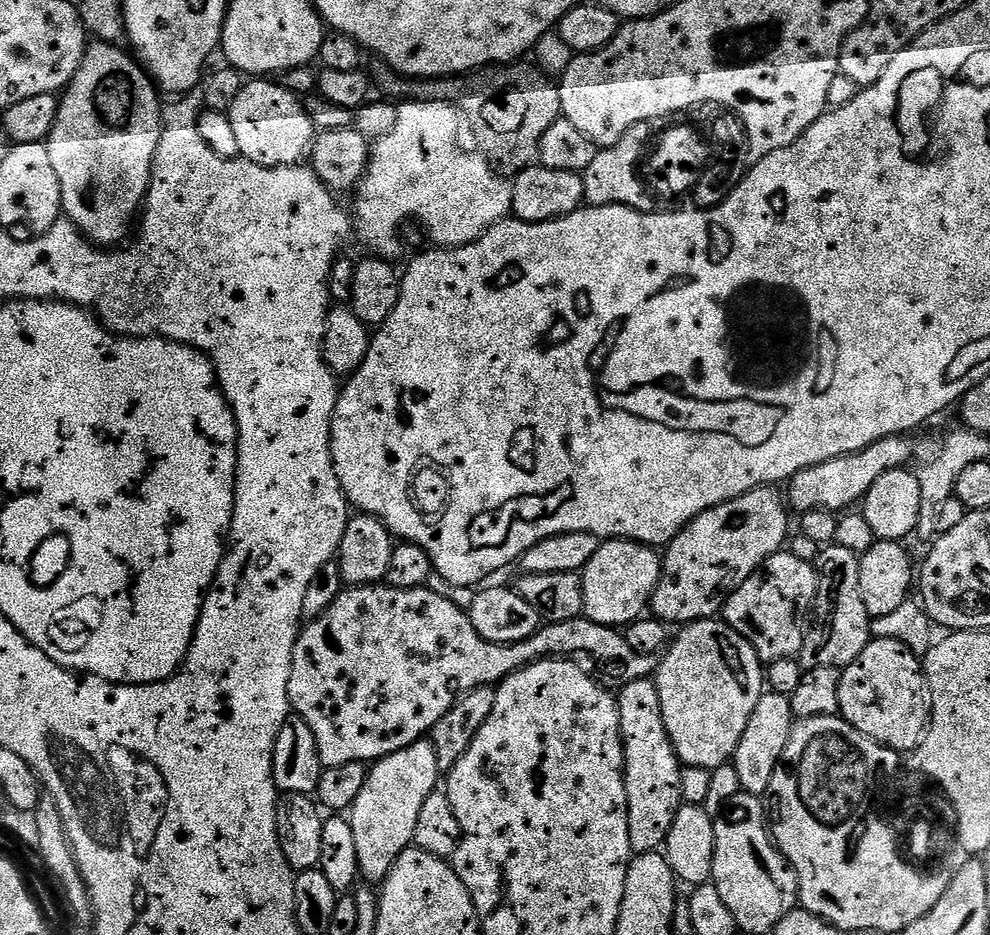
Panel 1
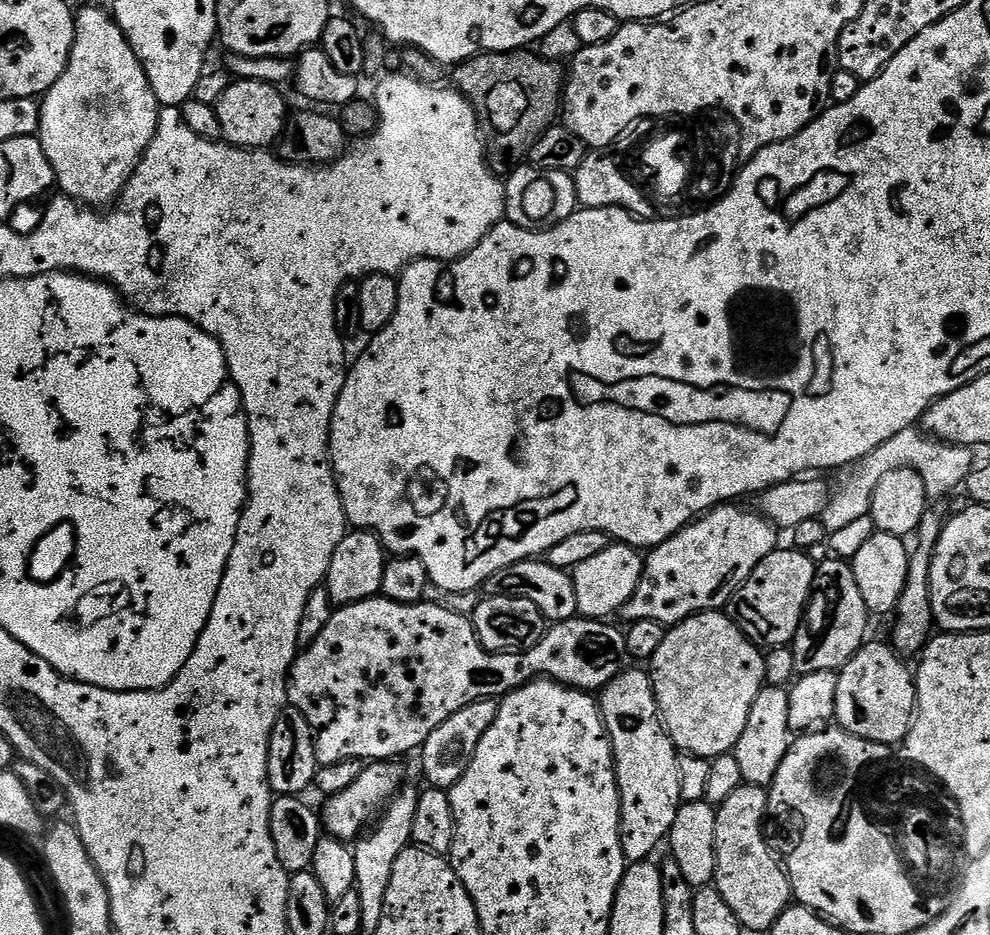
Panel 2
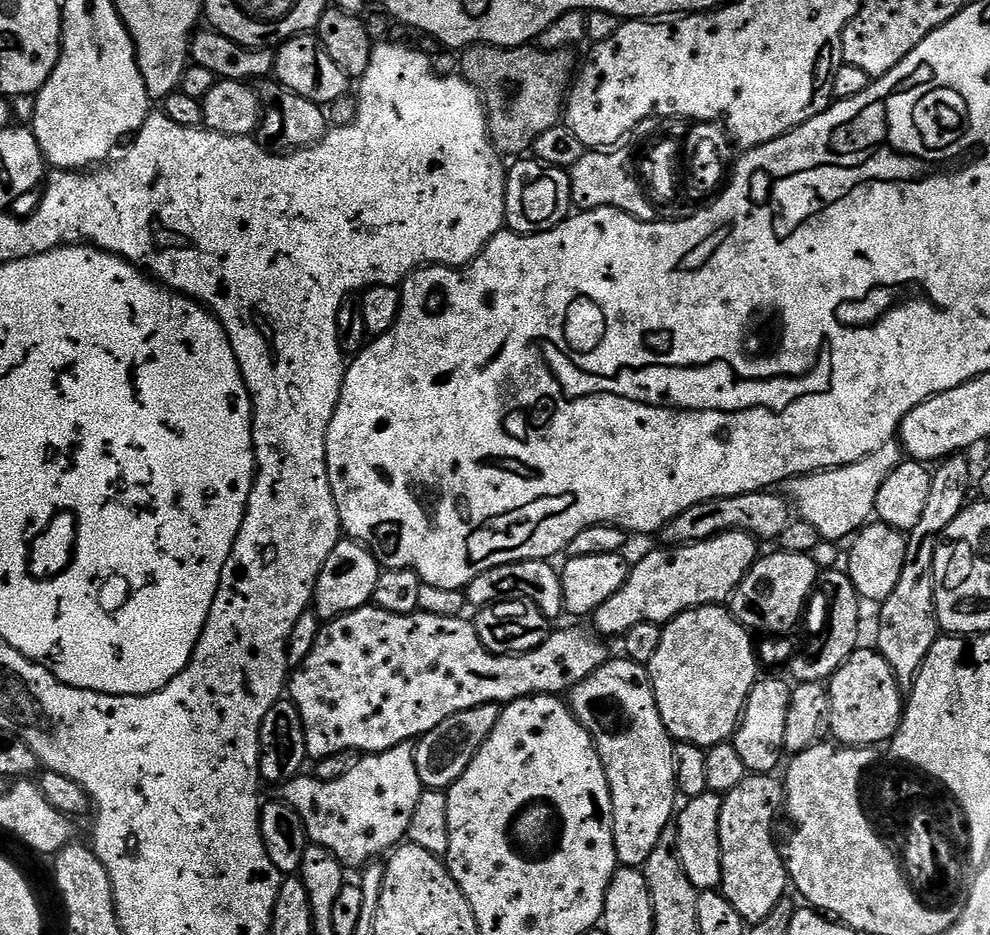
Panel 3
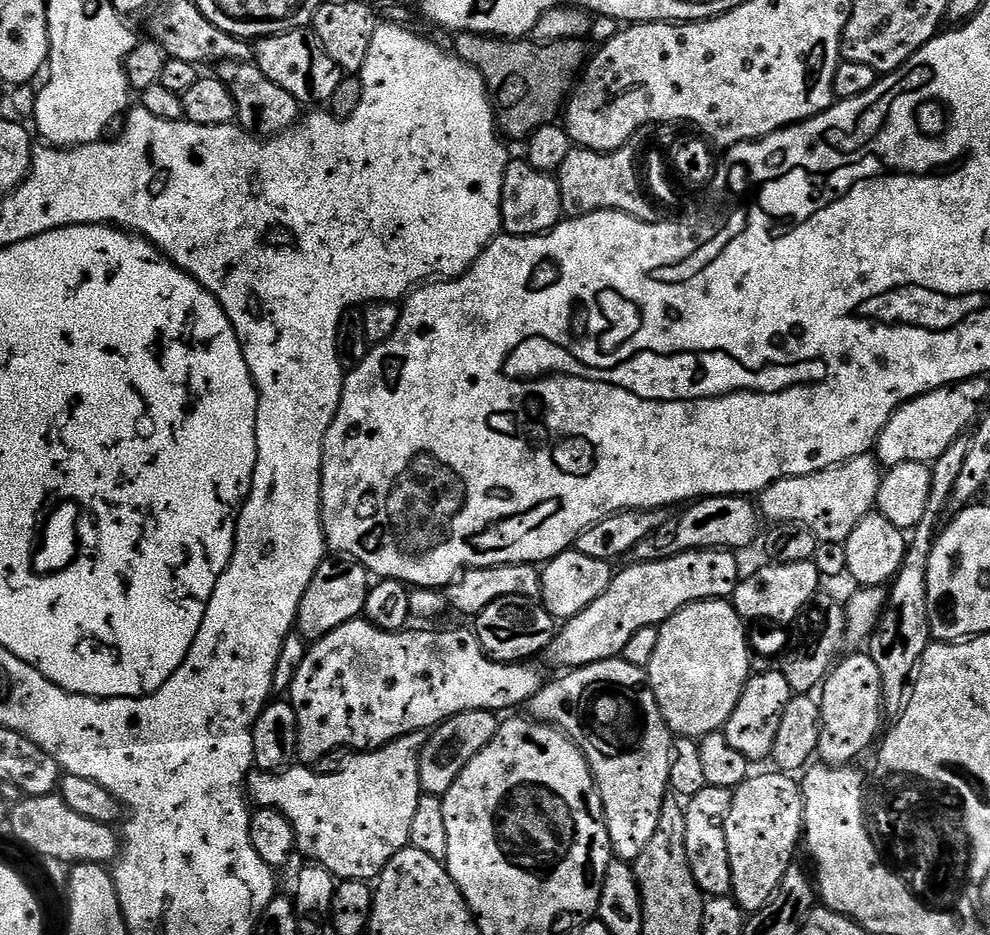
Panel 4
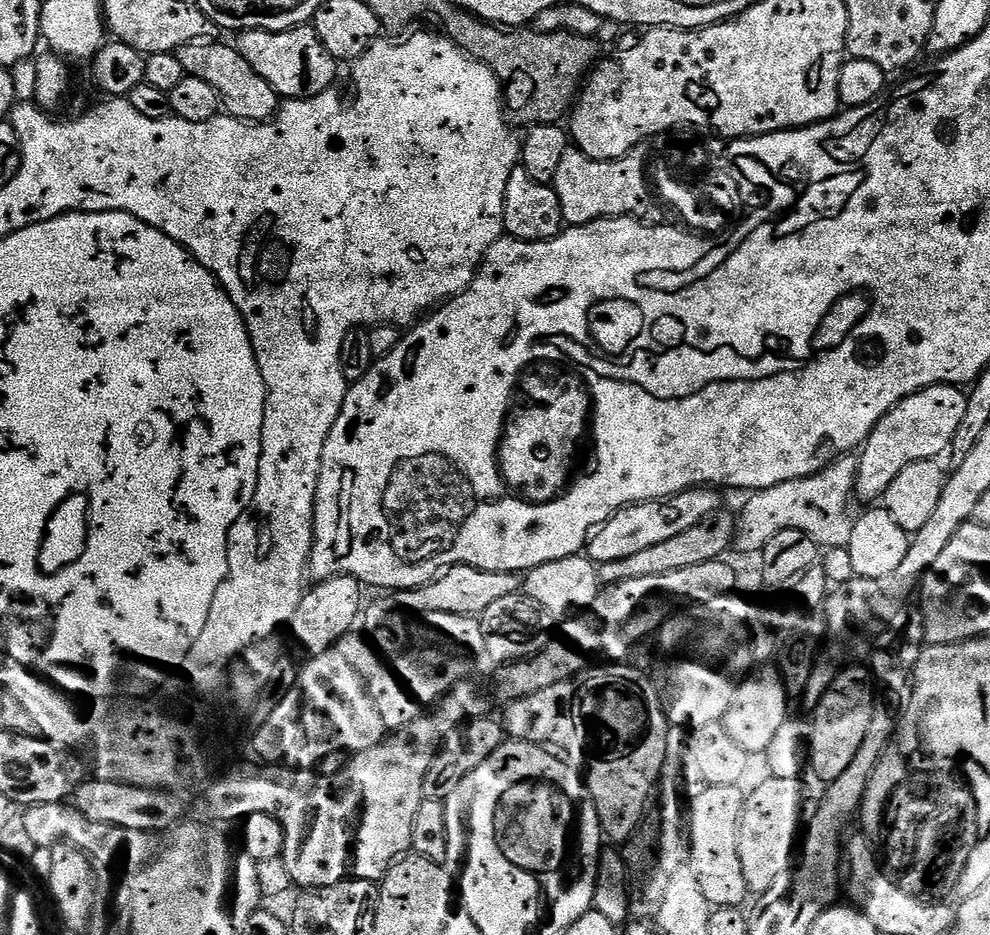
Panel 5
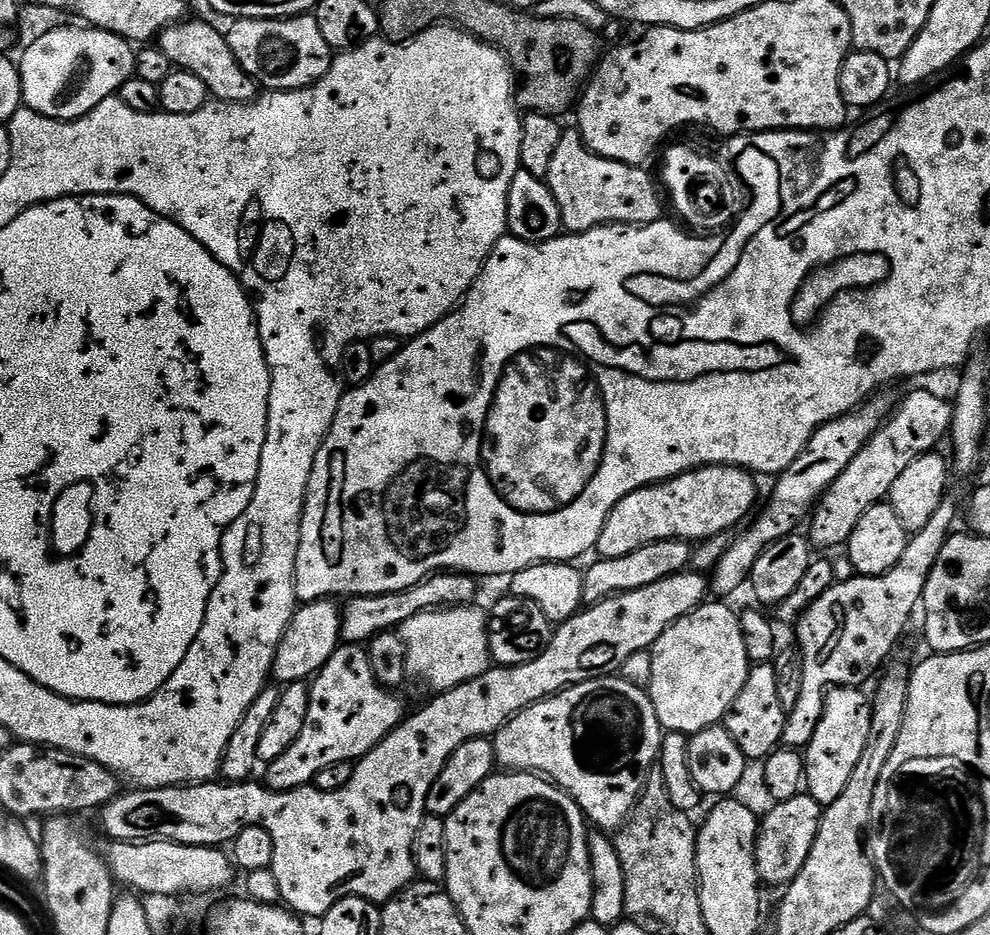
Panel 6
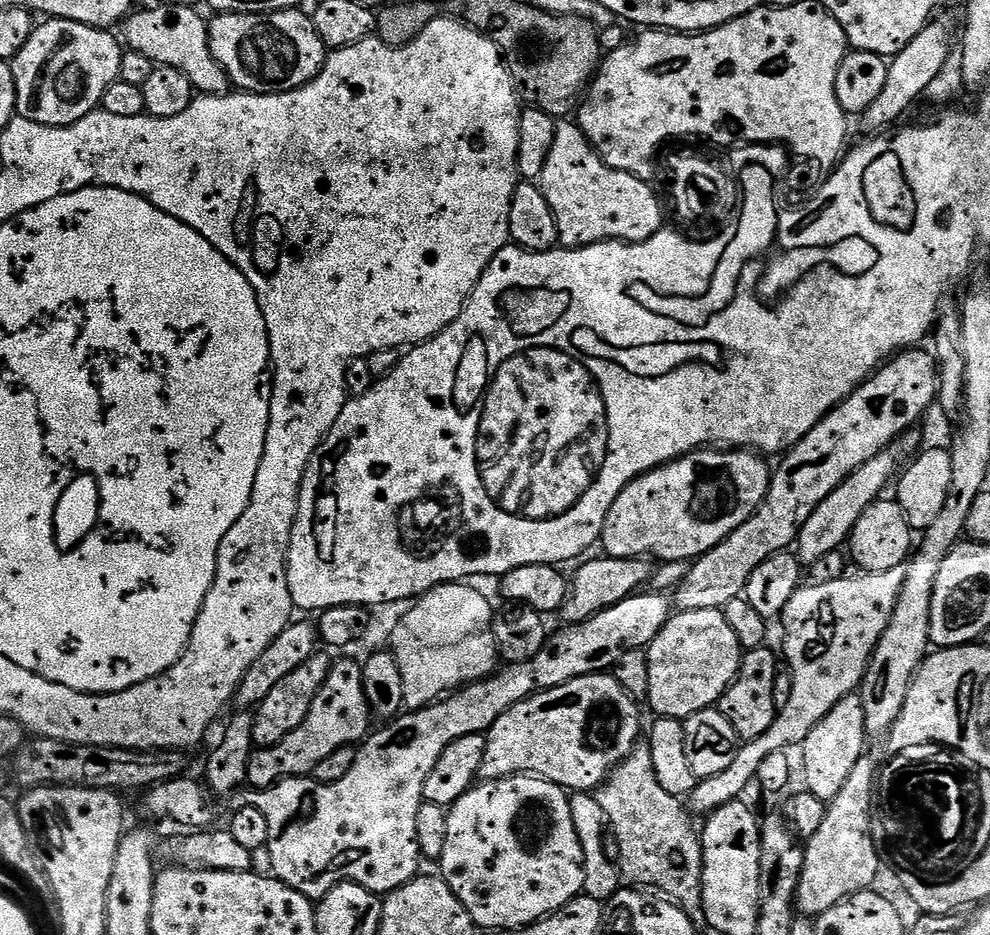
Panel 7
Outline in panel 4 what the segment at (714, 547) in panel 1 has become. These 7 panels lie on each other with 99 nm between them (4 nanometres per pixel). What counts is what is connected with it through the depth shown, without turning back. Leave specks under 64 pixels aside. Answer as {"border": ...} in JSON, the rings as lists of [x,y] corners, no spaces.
{"border":[[[701,550],[645,564],[629,563],[629,568],[613,575],[610,586],[586,610],[567,617],[568,625],[557,631],[550,655],[568,670],[617,659],[638,630],[666,623],[687,604],[731,597],[742,579],[736,556],[732,550]]]}

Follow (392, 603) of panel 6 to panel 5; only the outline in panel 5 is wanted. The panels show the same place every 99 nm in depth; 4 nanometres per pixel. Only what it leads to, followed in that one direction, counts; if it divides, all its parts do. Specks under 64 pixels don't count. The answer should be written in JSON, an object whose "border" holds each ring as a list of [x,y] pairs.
{"border":[[[458,564],[418,588],[405,588],[397,591],[395,603],[408,614],[433,612],[434,614],[458,614],[478,618],[492,603],[498,602],[498,598],[517,595],[521,588],[522,580],[517,573],[491,572],[490,570],[478,570],[474,566]]]}

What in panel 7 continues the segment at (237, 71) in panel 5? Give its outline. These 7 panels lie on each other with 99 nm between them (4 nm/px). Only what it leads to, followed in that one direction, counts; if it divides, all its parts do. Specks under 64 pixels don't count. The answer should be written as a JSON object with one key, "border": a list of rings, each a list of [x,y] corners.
{"border":[[[165,3],[165,8],[144,8],[133,11],[123,21],[122,40],[131,51],[146,54],[153,65],[182,70],[190,78],[193,89],[205,96],[222,96],[229,91],[230,81],[224,67],[214,58],[208,37],[209,21],[196,13],[195,7],[174,6]]]}

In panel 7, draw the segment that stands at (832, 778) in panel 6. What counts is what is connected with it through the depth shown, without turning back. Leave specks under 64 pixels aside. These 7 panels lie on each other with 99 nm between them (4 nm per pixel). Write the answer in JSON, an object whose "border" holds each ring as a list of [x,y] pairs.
{"border":[[[853,694],[842,698],[814,730],[804,739],[802,753],[804,752],[804,785],[809,792],[813,792],[819,800],[830,802],[842,790],[846,778],[854,766],[858,766],[860,759],[866,755],[864,748],[866,741],[866,714],[862,706],[862,698],[859,694]]]}

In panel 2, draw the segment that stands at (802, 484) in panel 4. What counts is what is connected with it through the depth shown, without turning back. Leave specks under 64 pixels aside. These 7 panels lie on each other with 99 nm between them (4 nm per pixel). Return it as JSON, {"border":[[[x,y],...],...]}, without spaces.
{"border":[[[916,426],[901,430],[899,434],[894,434],[894,438],[882,442],[882,446],[870,450],[870,454],[856,461],[843,473],[844,481],[838,486],[835,485],[822,517],[826,530],[829,534],[844,532],[847,528],[854,527],[863,516],[865,519],[872,511],[874,489],[878,487],[878,482],[882,482],[883,476],[890,474],[890,470],[899,468],[914,470],[926,486],[929,501],[940,502],[936,500],[950,495],[968,479],[974,467],[972,452],[973,449],[967,444],[948,444],[944,440],[929,436]]]}

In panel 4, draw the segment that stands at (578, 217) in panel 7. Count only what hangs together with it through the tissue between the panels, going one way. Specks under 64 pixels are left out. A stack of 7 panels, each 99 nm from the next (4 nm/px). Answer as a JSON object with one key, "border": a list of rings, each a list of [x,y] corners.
{"border":[[[639,135],[632,136],[616,152],[592,152],[588,148],[573,147],[558,173],[565,217],[589,216],[592,212],[624,212],[646,226],[657,223],[656,212],[644,197],[641,173],[640,176],[636,173],[636,159],[642,156],[640,139]]]}

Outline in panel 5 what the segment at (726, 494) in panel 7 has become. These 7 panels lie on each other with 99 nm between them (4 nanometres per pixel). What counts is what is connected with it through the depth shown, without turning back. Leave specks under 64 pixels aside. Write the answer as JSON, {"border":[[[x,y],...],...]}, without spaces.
{"border":[[[705,486],[680,492],[667,502],[630,504],[626,508],[619,508],[605,524],[593,531],[586,545],[586,555],[593,564],[599,566],[606,562],[618,562],[618,558],[626,558],[630,554],[639,554],[658,542],[666,542],[690,530],[690,526],[702,522],[710,514],[721,511],[719,494],[719,491]]]}

